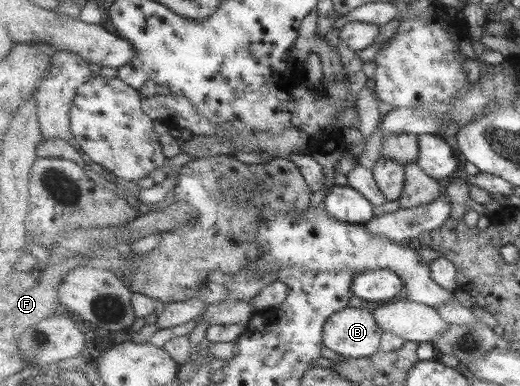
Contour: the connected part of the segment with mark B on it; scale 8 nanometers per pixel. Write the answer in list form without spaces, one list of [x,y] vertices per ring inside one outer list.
[[[348,307],[335,313],[326,323],[326,347],[345,358],[366,358],[382,350],[385,335],[375,311]]]

